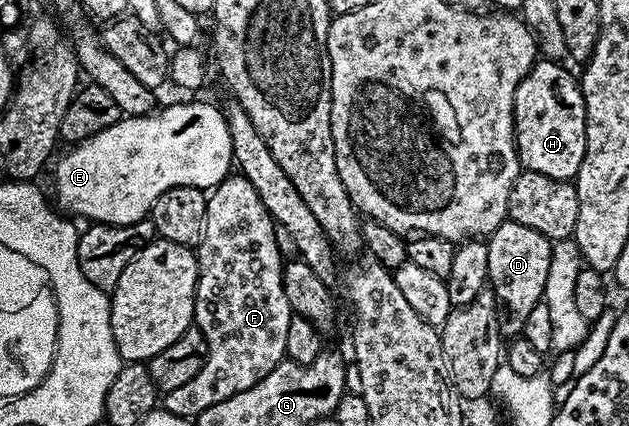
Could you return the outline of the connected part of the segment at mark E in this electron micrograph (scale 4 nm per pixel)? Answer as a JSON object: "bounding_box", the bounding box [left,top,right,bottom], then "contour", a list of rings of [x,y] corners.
{"bounding_box":[54,104,233,224],"contour":[[[171,104],[161,108],[145,116],[123,116],[90,140],[80,140],[68,147],[71,149],[54,161],[55,192],[59,195],[58,207],[64,213],[75,218],[84,216],[87,222],[97,224],[132,224],[148,219],[151,208],[165,190],[177,186],[214,190],[227,179],[233,168],[233,157],[224,113],[211,104]]]}

